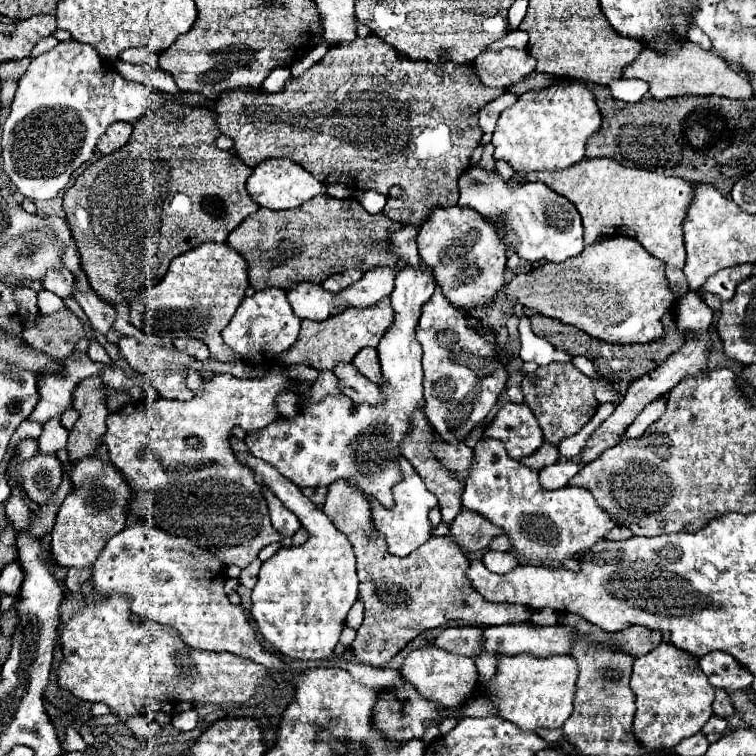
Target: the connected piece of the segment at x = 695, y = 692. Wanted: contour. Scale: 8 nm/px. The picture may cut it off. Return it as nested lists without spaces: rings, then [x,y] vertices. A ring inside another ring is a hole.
[[[660,643],[654,651],[636,659],[630,687],[636,695],[632,731],[646,751],[674,749],[682,739],[700,733],[712,717],[714,687],[708,683],[698,659],[670,643]]]

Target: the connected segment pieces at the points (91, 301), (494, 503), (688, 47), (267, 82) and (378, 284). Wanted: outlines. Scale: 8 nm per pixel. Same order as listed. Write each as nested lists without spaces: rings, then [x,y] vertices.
[[[78,279],[74,281],[74,299],[80,303],[80,307],[84,309],[84,313],[88,315],[92,327],[100,333],[108,333],[114,319],[116,319],[116,311],[112,309],[112,305],[104,303],[102,299],[98,299],[92,291],[88,289],[82,289],[78,285]]]
[[[482,439],[474,447],[474,467],[470,471],[470,477],[466,479],[466,487],[462,493],[462,507],[486,517],[490,523],[500,527],[504,535],[508,535],[516,561],[520,565],[538,565],[538,567],[562,567],[566,559],[574,559],[582,555],[586,549],[590,549],[594,543],[606,539],[606,533],[616,525],[612,517],[596,503],[592,493],[582,487],[562,487],[562,489],[544,489],[540,485],[538,473],[530,467],[522,465],[520,461],[514,461],[502,443],[498,439]]]
[[[684,41],[678,45],[666,47],[664,53],[658,53],[646,47],[634,63],[630,63],[622,77],[642,79],[650,85],[650,95],[656,99],[678,97],[678,95],[718,95],[728,99],[750,99],[754,95],[746,75],[742,71],[732,71],[722,57],[714,51],[706,51],[696,43]]]
[[[280,65],[280,67],[276,67],[276,69],[264,79],[262,87],[264,87],[264,91],[268,91],[268,93],[278,93],[278,91],[282,91],[282,87],[284,87],[284,83],[286,83],[288,77],[290,77],[290,67],[288,67],[288,65]]]
[[[374,269],[364,273],[364,277],[356,283],[352,283],[346,293],[348,293],[348,305],[350,307],[370,307],[378,303],[382,297],[390,295],[394,289],[394,279],[396,279],[398,269]]]

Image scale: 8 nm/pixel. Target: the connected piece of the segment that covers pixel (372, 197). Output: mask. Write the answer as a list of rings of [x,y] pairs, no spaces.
[[[358,191],[356,193],[358,201],[362,203],[362,207],[368,211],[368,213],[378,213],[384,209],[384,199],[386,195],[378,193],[378,191]]]

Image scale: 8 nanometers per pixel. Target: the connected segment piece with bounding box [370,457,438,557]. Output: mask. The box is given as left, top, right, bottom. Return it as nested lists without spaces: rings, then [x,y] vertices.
[[[400,457],[400,471],[402,471],[402,481],[392,487],[394,495],[394,507],[386,509],[382,507],[376,499],[370,499],[370,511],[372,511],[372,523],[380,535],[384,535],[388,553],[406,557],[410,555],[416,547],[426,543],[430,539],[430,523],[428,523],[428,511],[438,505],[436,495],[432,495],[420,475],[414,471],[410,461],[406,457]]]

